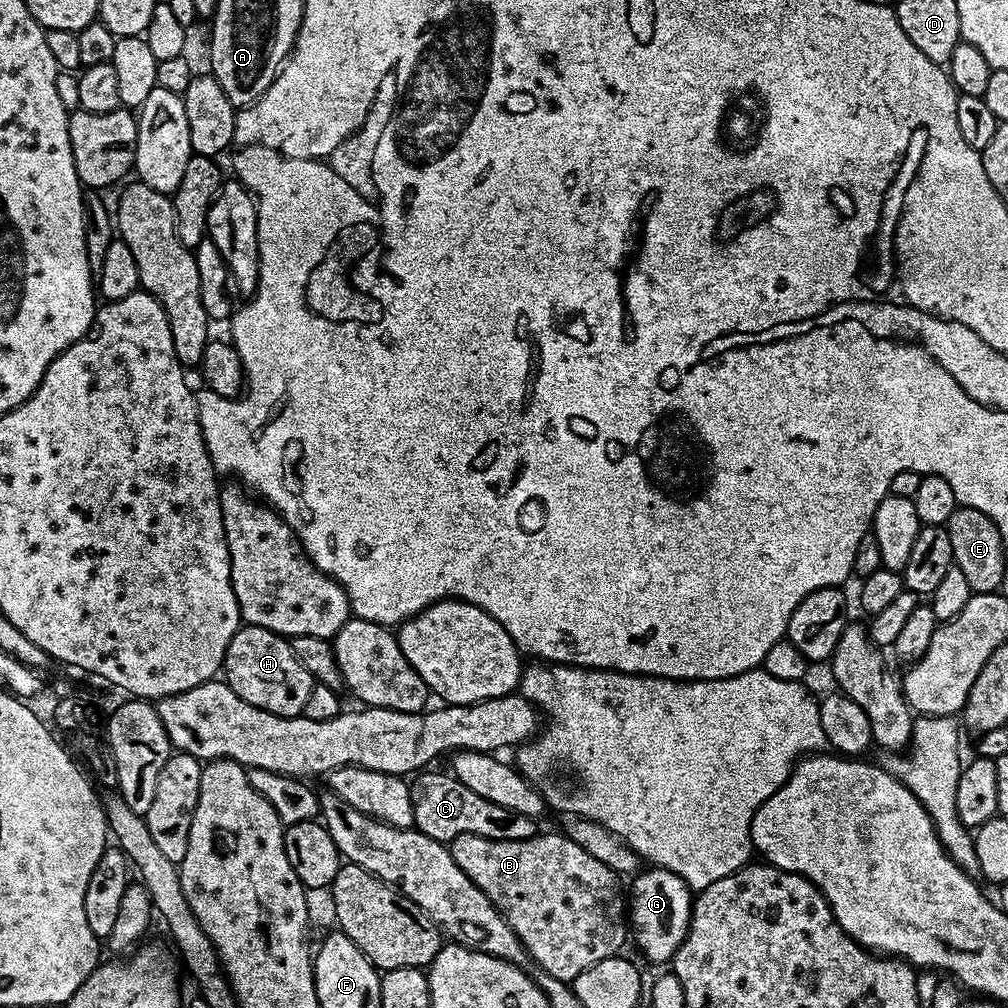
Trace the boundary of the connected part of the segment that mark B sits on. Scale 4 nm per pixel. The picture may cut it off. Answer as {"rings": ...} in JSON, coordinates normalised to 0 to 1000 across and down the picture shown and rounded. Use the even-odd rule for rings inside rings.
{"rings":[[[454,827],[454,831],[446,835],[446,844],[462,871],[486,891],[510,927],[514,927],[531,959],[565,974],[573,970],[577,962],[585,962],[585,958],[616,943],[619,928],[622,930],[625,925],[621,916],[621,889],[615,886],[616,870],[607,865],[605,859],[597,859],[589,847],[581,847],[564,829],[533,827],[521,833],[487,833],[474,827]]]}

